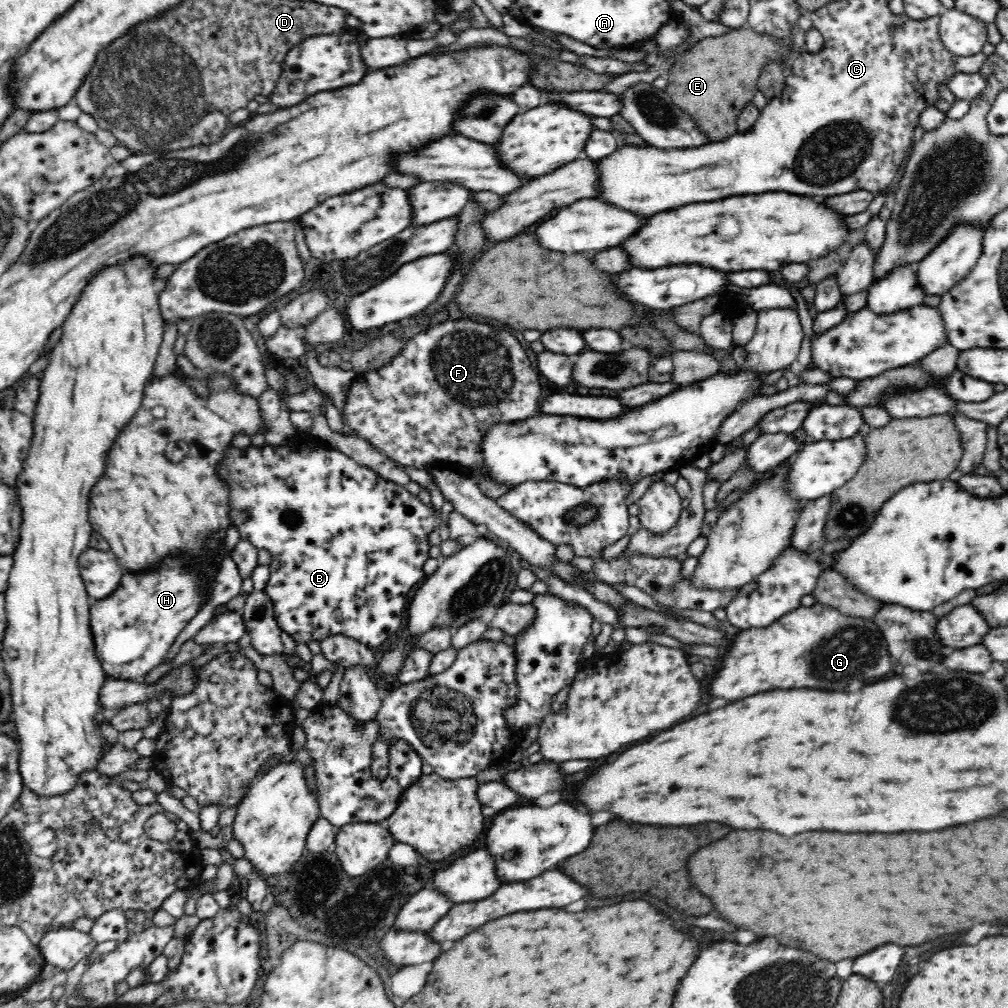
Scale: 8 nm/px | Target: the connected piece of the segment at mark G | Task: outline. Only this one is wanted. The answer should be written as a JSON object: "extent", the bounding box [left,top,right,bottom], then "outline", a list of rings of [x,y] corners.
{"extent":[708,603,892,700],"outline":[[[814,603],[810,607],[802,605],[766,628],[741,630],[727,650],[728,652],[719,659],[719,662],[722,662],[722,668],[710,680],[708,694],[714,698],[738,700],[738,698],[754,696],[758,692],[780,690],[780,688],[782,690],[820,688],[820,690],[844,692],[846,686],[849,686],[849,691],[855,692],[862,687],[861,682],[864,684],[872,682],[874,678],[888,674],[892,668],[887,642],[873,619],[848,616],[842,614],[837,608],[822,603]]]}

